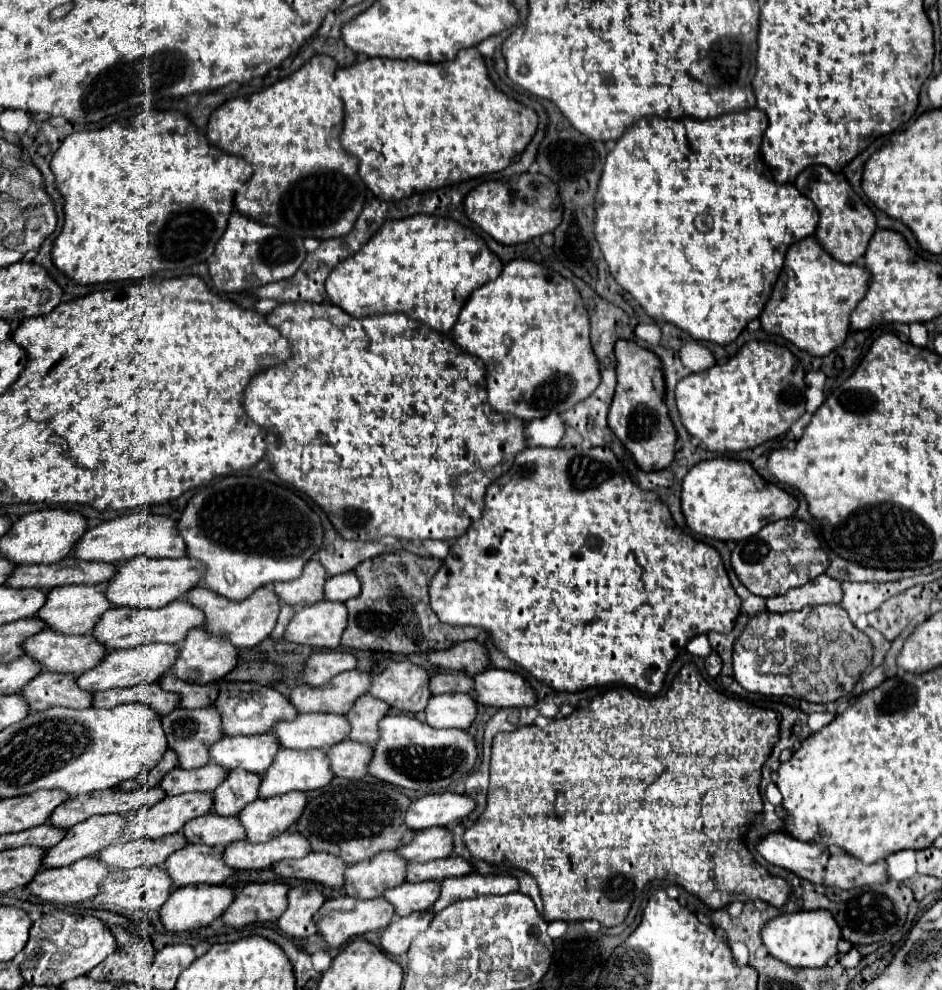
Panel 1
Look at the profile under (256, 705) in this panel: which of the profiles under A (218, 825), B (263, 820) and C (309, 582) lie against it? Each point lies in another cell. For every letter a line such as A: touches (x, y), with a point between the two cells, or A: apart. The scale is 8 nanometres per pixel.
A: apart
B: apart
C: apart

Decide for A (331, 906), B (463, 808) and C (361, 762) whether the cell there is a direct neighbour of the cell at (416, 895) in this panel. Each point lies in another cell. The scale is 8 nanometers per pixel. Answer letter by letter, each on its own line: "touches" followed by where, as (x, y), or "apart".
A: touches (390, 903)
B: apart
C: apart

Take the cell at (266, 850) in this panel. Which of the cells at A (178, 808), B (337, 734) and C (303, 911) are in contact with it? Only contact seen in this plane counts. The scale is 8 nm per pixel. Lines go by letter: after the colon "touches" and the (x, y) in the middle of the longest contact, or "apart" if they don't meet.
A: apart
B: apart
C: apart

